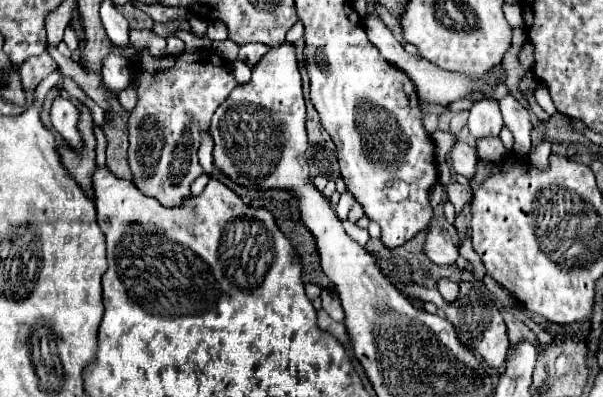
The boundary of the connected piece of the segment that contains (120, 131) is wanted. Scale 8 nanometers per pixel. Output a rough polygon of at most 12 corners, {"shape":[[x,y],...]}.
{"shape":[[118,97],[112,125],[106,123],[106,165],[122,179],[130,179],[128,167],[128,118]]}

